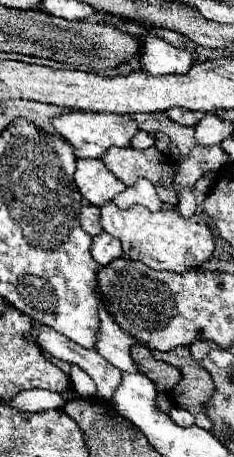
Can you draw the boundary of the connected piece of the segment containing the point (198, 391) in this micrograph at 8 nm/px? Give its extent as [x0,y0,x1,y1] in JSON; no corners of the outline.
[153,346,215,430]

